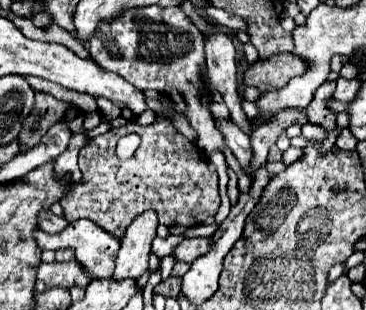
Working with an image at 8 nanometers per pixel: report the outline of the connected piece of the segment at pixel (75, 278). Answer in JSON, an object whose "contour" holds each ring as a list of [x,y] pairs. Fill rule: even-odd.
{"contour":[[[69,261],[69,263],[41,263],[39,271],[37,271],[37,293],[49,291],[53,287],[63,287],[63,289],[71,289],[71,287],[87,287],[91,283],[91,279],[87,279],[87,271],[83,271],[83,267],[79,267],[79,263]]]}

